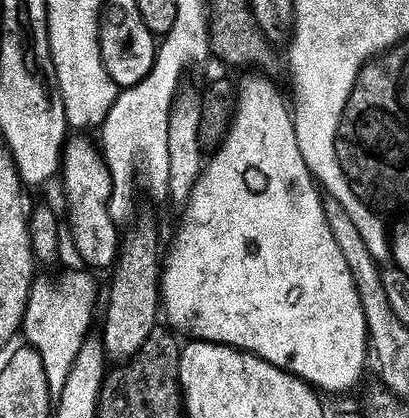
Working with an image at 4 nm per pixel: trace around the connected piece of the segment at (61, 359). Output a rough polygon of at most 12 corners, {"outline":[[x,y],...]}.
{"outline":[[97,284],[32,285],[23,321],[50,397],[90,335]]}

